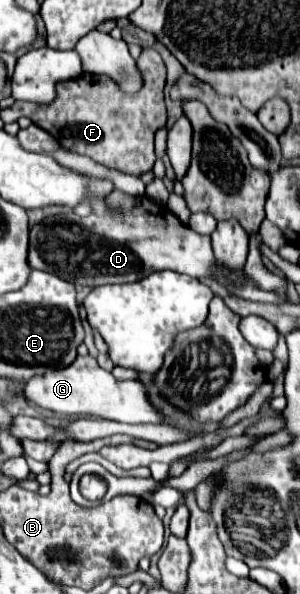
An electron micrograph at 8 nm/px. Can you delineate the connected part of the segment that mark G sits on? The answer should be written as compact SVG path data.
M76 357L76 361L64 369L50 369L40 377L32 377L22 387L22 397L42 409L58 415L100 417L122 423L158 423L162 417L148 403L146 389L138 381L116 381L110 371L104 371L94 357Z

